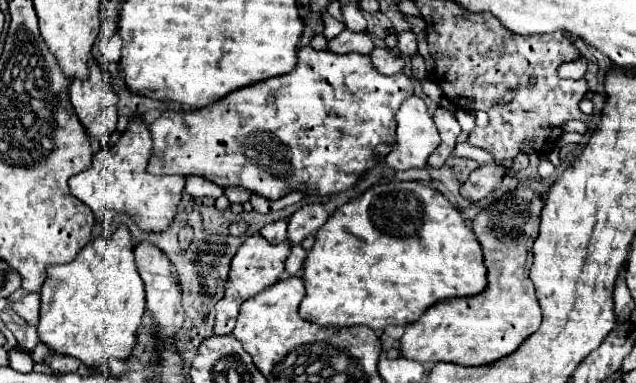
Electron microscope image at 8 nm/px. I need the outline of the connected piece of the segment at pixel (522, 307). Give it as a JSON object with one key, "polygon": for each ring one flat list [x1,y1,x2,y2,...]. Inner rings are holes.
{"polygon":[[526,185,490,203,472,219,474,235,482,247,488,285,482,293,464,299,446,299,432,305,418,321,404,327,402,357,418,363,456,363,478,367,514,353,542,321,540,305,530,281,532,243,538,237,542,197],[524,221,524,223,512,223]]}

